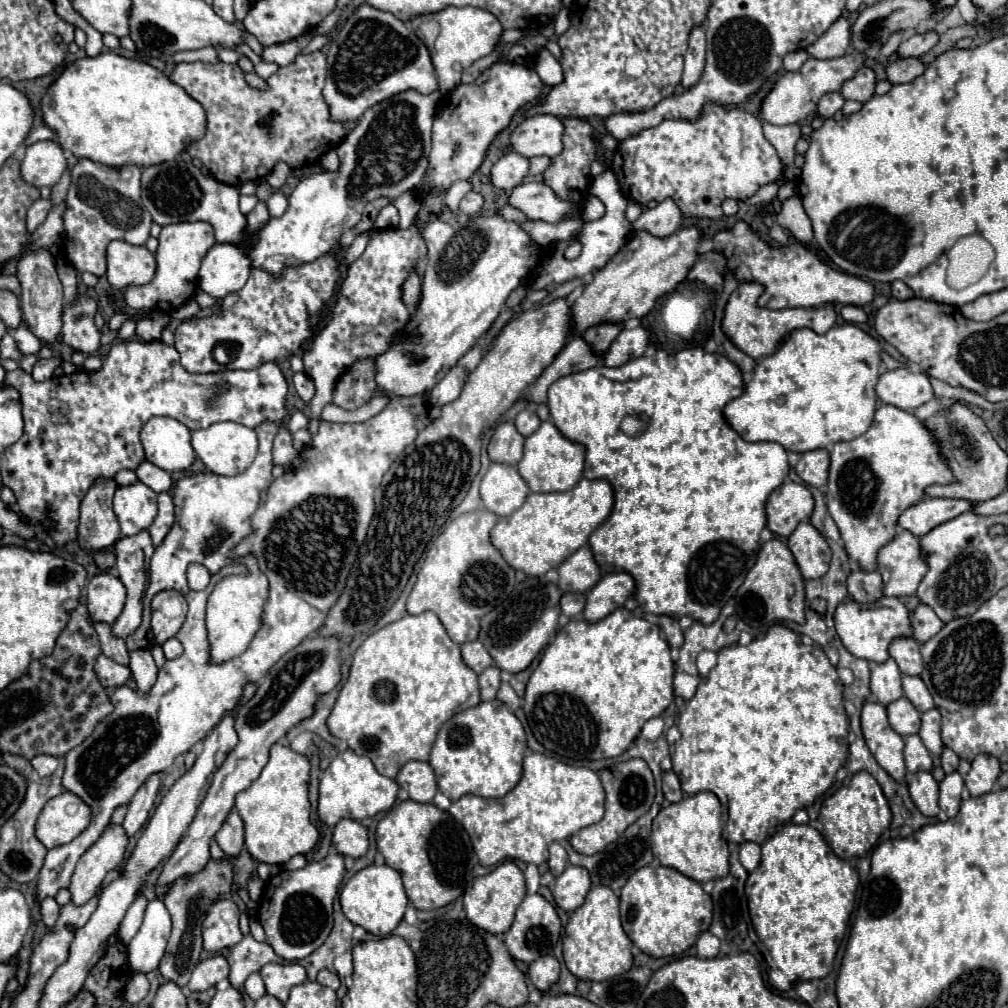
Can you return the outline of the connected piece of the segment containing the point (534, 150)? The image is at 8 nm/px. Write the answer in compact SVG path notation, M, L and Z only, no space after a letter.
M539 114L523 120L511 132L511 148L525 158L533 156L553 158L563 150L561 134L563 134L563 124L557 116Z

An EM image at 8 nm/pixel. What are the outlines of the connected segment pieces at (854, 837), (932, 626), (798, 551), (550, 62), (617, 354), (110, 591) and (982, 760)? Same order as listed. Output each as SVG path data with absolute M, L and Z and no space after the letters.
M861 770L853 774L849 784L825 798L817 820L823 824L823 838L839 858L863 858L873 850L881 832L889 826L891 810L877 780Z
M919 604L911 614L911 628L913 628L913 638L917 642L927 642L943 628L943 622L935 616L931 608L927 608L925 604Z
M803 520L787 538L787 546L805 580L819 578L827 572L831 562L831 550L819 530Z
M541 48L537 52L537 58L535 58L535 70L539 74L539 78L547 84L547 86L555 86L563 80L563 72L561 72L561 66L557 62L557 58L547 50L547 48Z
M641 326L633 328L633 330L623 328L619 332L619 336L613 340L611 348L605 352L603 364L617 368L617 366L627 364L627 360L639 358L647 348L647 340L649 340L649 332L645 328L641 328Z
M109 572L93 576L87 584L87 614L91 622L113 624L125 604L125 588L121 580Z
M977 754L971 762L971 770L965 776L965 786L971 796L981 796L993 790L993 782L1001 774L1001 764L991 754Z

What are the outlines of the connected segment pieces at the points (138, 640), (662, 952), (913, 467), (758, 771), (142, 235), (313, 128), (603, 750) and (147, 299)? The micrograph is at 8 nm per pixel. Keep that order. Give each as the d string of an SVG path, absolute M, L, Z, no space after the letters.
M271 420L261 422L257 428L259 452L253 464L237 474L237 476L219 476L215 472L199 472L189 478L181 478L173 488L173 504L175 504L175 524L169 534L155 548L155 554L149 564L149 588L143 596L143 622L125 642L129 650L151 648L153 640L149 640L149 618L151 618L151 598L163 590L177 590L181 594L189 592L187 584L187 568L189 564L203 564L211 574L217 574L221 568L231 564L231 550L241 544L251 532L251 516L257 510L259 492L267 490L275 480L273 470L273 440L277 434L277 424Z
M643 866L635 870L621 888L619 898L623 930L641 952L653 958L683 954L711 924L711 896L703 892L699 882L687 878L675 868Z
M881 404L875 410L873 424L863 436L851 442L837 442L829 452L829 456L831 456L831 466L827 480L827 508L835 524L839 526L847 554L863 570L875 570L877 550L895 536L899 514L911 504L919 502L927 486L953 482L951 470L947 468L947 464L943 464L939 448L931 440L931 432L927 432L927 428L905 410L899 410L889 404Z
M771 626L767 630L767 636L763 638L755 638L751 644L741 646L741 644L733 644L727 646L719 652L717 656L717 666L705 676L701 678L701 684L697 688L697 694L683 706L683 710L679 712L677 718L677 728L681 732L681 738L675 742L675 750L673 750L673 772L679 776L681 780L681 790L685 794L695 794L695 792L703 792L703 790L711 790L718 798L721 804L721 819L727 817L726 826L721 832L721 836L727 841L737 842L757 842L763 844L763 840L767 838L767 832L775 822L787 822L799 808L807 808L815 802L817 796L825 794L833 782L835 782L835 772L843 766L845 758L847 758L847 732L849 732L849 720L845 716L843 710L843 684L837 676L835 666L827 660L827 656L823 654L821 648L817 646L807 646L801 642L801 636L795 634L793 630L785 628L785 626Z
M83 158L81 162L77 162L71 168L71 186L65 198L65 212L63 212L63 226L65 226L65 240L63 240L63 248L65 248L65 256L67 260L75 266L77 272L91 272L95 276L103 276L105 274L105 248L111 240L125 240L129 244L145 244L149 238L149 228L151 228L151 214L147 212L147 208L143 206L141 212L141 186L139 186L139 176L141 170L137 166L137 182L135 178L131 180L123 180L119 176L117 168L93 162Z
M321 50L311 52L307 56L297 56L291 64L279 68L271 78L267 78L269 90L261 92L245 82L245 74L237 64L223 64L223 62L177 64L169 74L169 80L181 86L193 100L197 100L207 114L205 134L203 138L187 146L187 154L199 158L219 182L231 186L241 186L243 182L265 178L279 160L287 162L291 168L301 168L305 164L317 162L319 156L323 156L327 150L339 144L339 140L343 140L343 136L347 136L347 132L355 126L355 122L335 124L329 120L329 110L321 94L325 84L325 72L327 72L327 60Z
M625 608L613 610L595 624L573 618L545 648L539 666L527 682L523 710L533 736L545 750L553 752L555 758L567 762L615 758L631 746L649 718L661 716L673 702L673 674L675 668L669 656L669 644L661 636L659 626L631 616Z
M179 222L161 228L159 248L155 252L157 272L149 284L127 286L123 290L123 300L127 308L135 312L173 312L189 302L197 288L199 264L207 250L215 244L213 228L207 222Z

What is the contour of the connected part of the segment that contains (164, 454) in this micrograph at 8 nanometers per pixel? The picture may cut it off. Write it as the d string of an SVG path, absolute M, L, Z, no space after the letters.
M149 418L141 428L141 444L145 458L167 472L187 470L195 460L191 432L175 418Z

